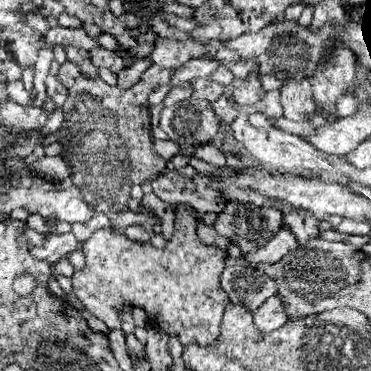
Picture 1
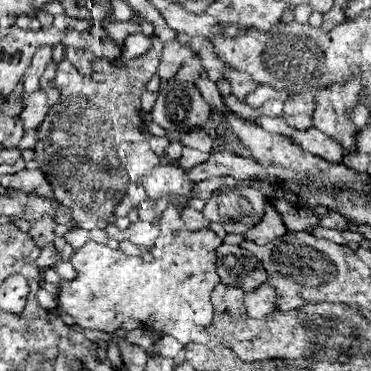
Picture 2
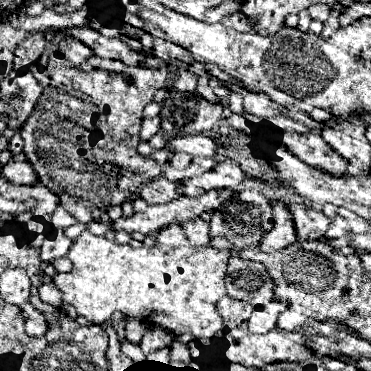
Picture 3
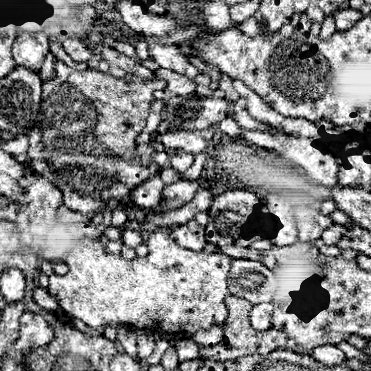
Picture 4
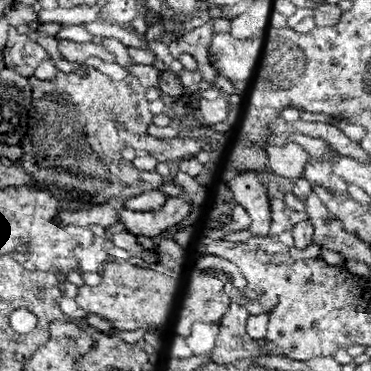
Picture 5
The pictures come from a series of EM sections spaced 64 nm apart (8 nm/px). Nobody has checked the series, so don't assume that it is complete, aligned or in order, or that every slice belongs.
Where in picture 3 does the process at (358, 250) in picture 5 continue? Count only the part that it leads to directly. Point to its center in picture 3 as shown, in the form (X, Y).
(366, 243)

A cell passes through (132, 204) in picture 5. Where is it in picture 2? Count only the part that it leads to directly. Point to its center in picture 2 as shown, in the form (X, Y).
(164, 180)

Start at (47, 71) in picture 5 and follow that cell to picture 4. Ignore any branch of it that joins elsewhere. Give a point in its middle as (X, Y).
(48, 71)

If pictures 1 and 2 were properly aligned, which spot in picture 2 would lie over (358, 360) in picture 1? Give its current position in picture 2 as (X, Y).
(356, 346)

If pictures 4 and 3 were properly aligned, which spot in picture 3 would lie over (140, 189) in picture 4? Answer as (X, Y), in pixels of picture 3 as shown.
(142, 193)

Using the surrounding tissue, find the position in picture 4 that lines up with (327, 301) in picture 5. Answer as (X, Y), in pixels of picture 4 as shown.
(358, 305)

